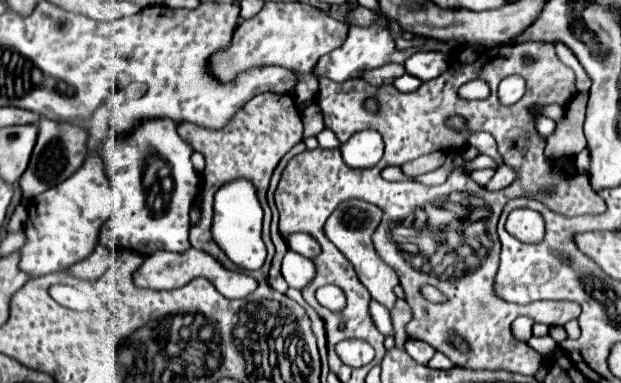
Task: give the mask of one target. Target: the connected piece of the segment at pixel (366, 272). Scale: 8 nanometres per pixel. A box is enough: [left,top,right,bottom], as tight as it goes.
[326,200,404,310]

